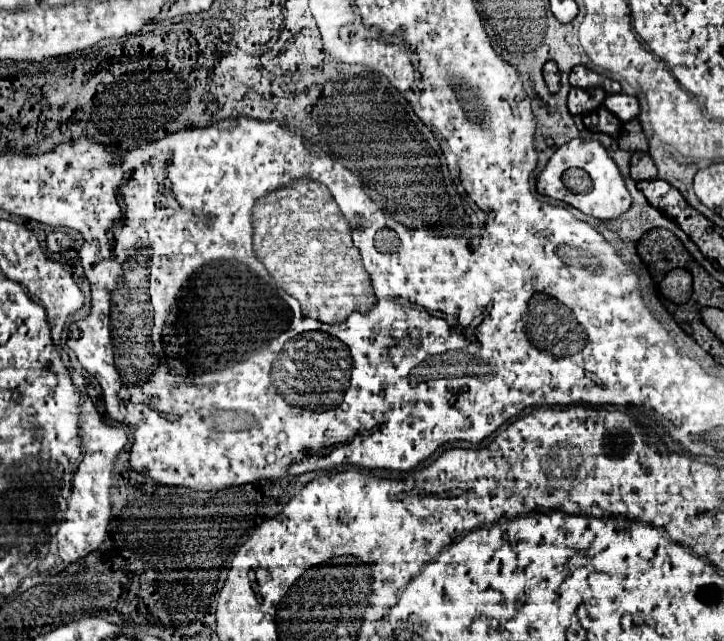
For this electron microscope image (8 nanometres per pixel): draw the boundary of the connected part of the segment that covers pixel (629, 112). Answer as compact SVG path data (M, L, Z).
M625 93L607 95L607 97L605 97L605 107L607 107L615 117L619 117L623 123L625 123L627 119L633 119L633 117L639 115L637 97L631 97L631 95L625 95Z

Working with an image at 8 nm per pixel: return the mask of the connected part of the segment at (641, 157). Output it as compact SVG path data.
M643 151L633 153L633 157L631 157L631 177L635 181L657 179L657 167L647 153L643 153Z

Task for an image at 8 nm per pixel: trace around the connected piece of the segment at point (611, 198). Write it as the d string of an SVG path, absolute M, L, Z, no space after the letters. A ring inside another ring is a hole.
M571 139L569 143L561 145L551 159L547 161L545 169L539 173L537 177L537 191L541 195L549 195L551 199L559 199L565 201L573 207L577 207L581 213L585 215L593 215L597 219L615 219L619 215L623 215L629 207L631 207L631 195L623 183L623 177L615 165L615 161L607 155L605 147L599 141L585 141L585 139ZM567 167L581 167L589 173L591 181L593 181L593 189L589 193L581 193L575 195L569 189L565 189L565 185L561 183L561 173Z

